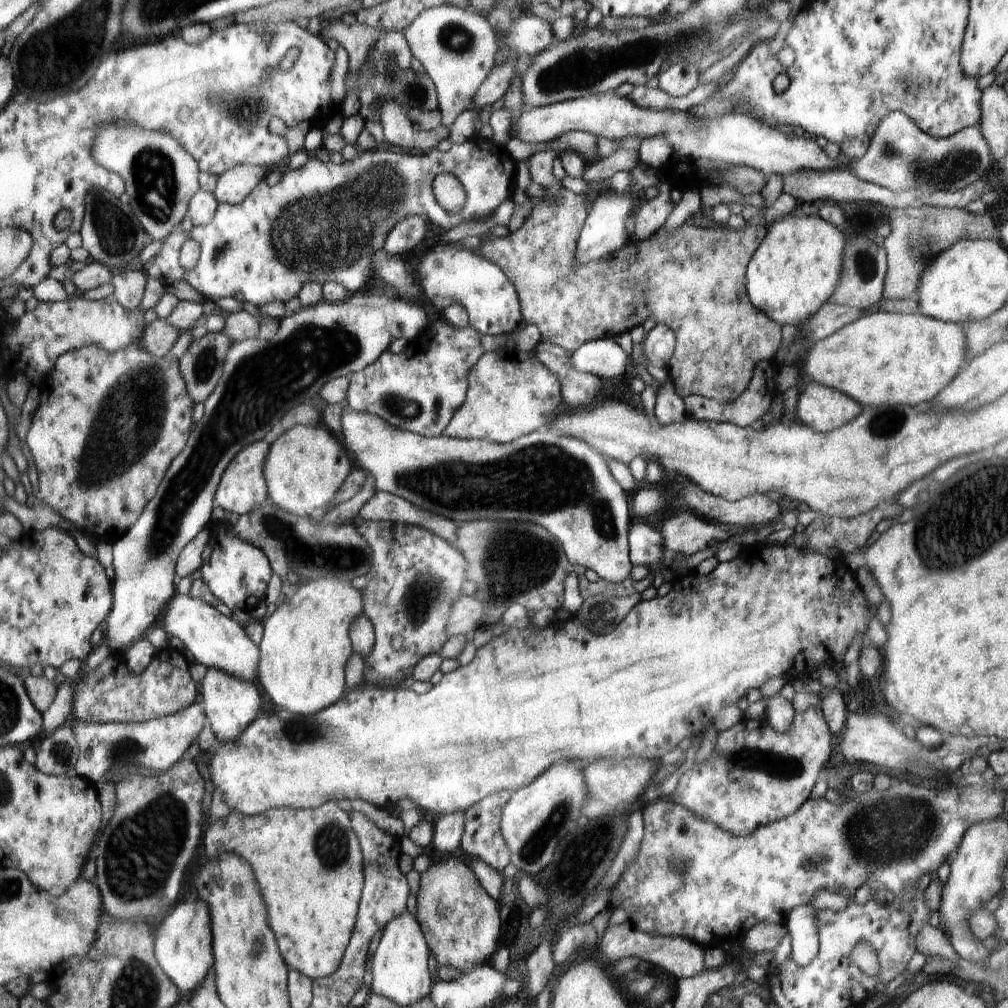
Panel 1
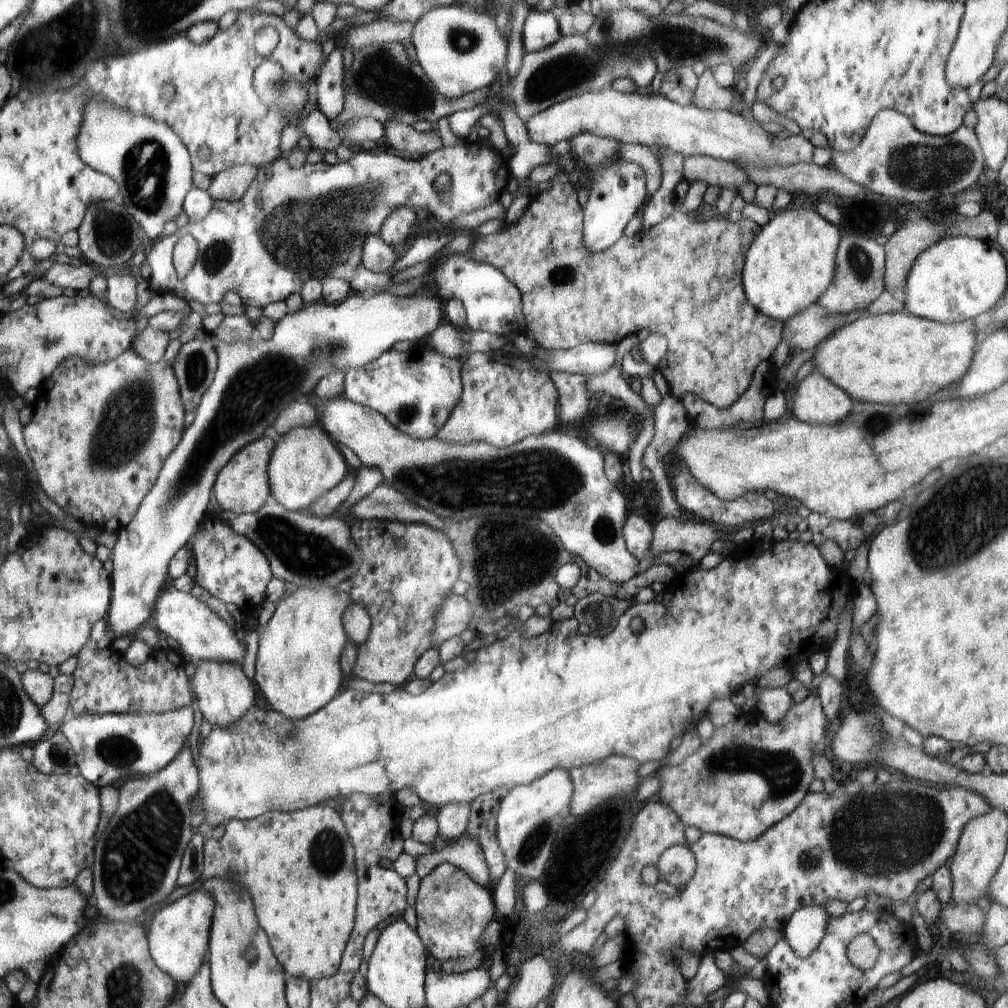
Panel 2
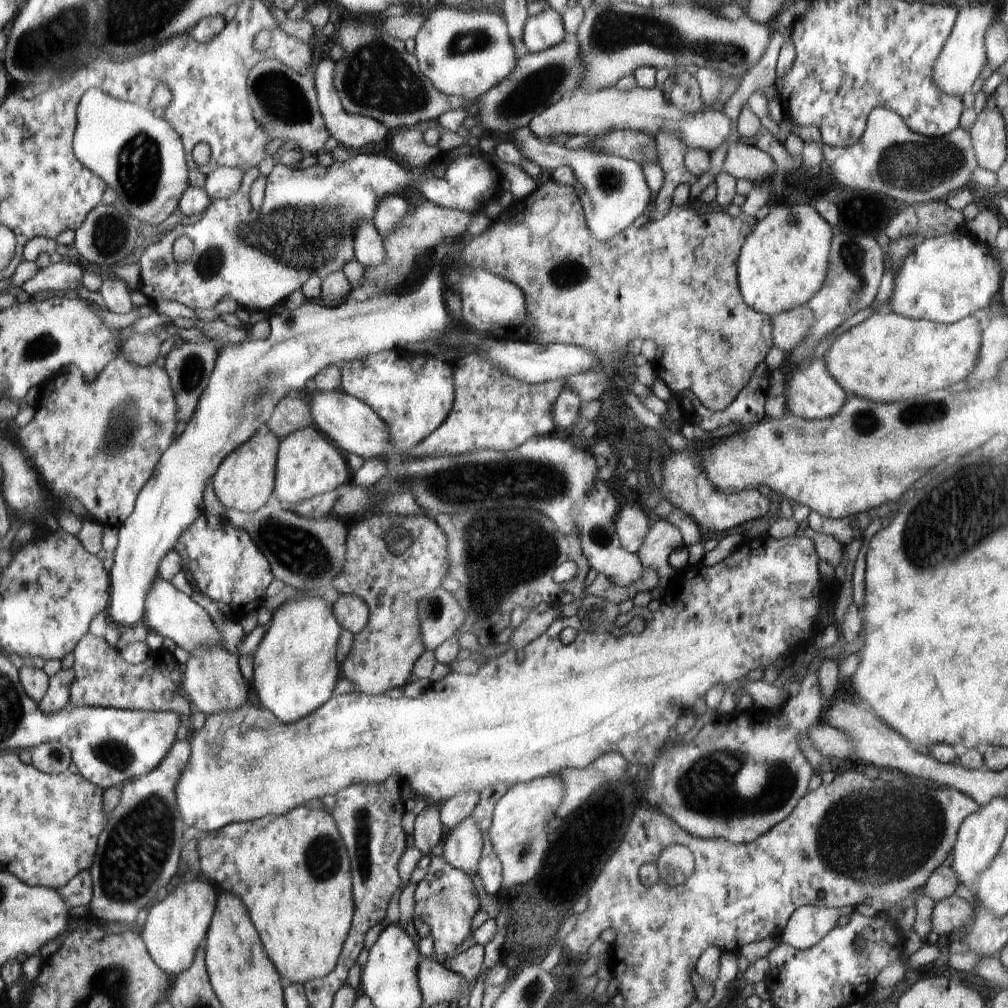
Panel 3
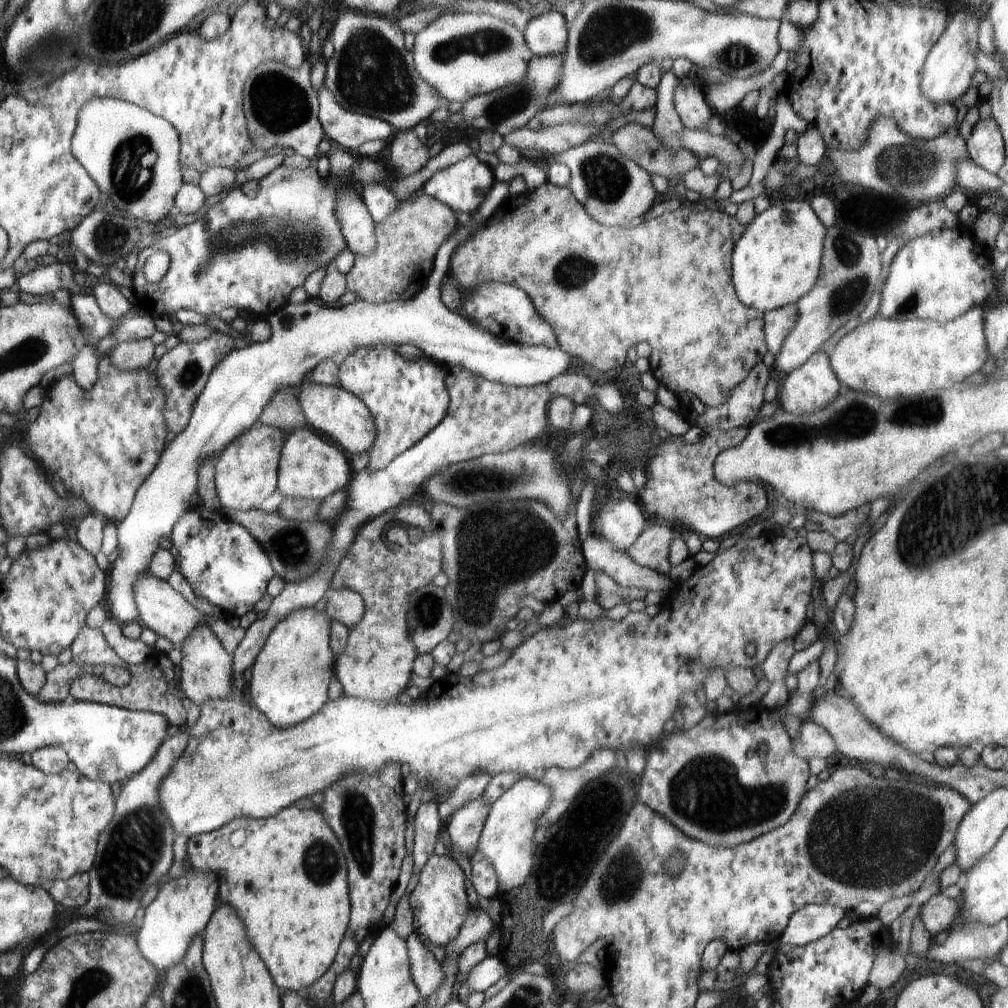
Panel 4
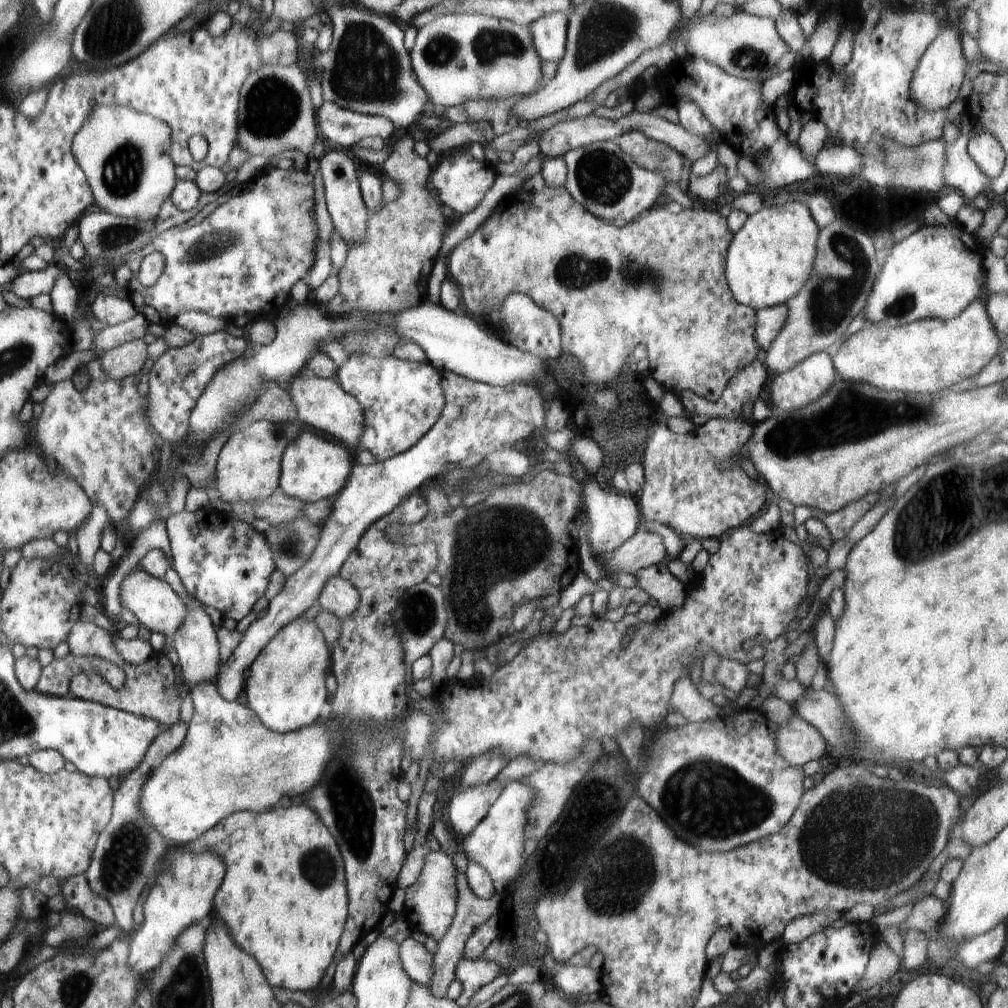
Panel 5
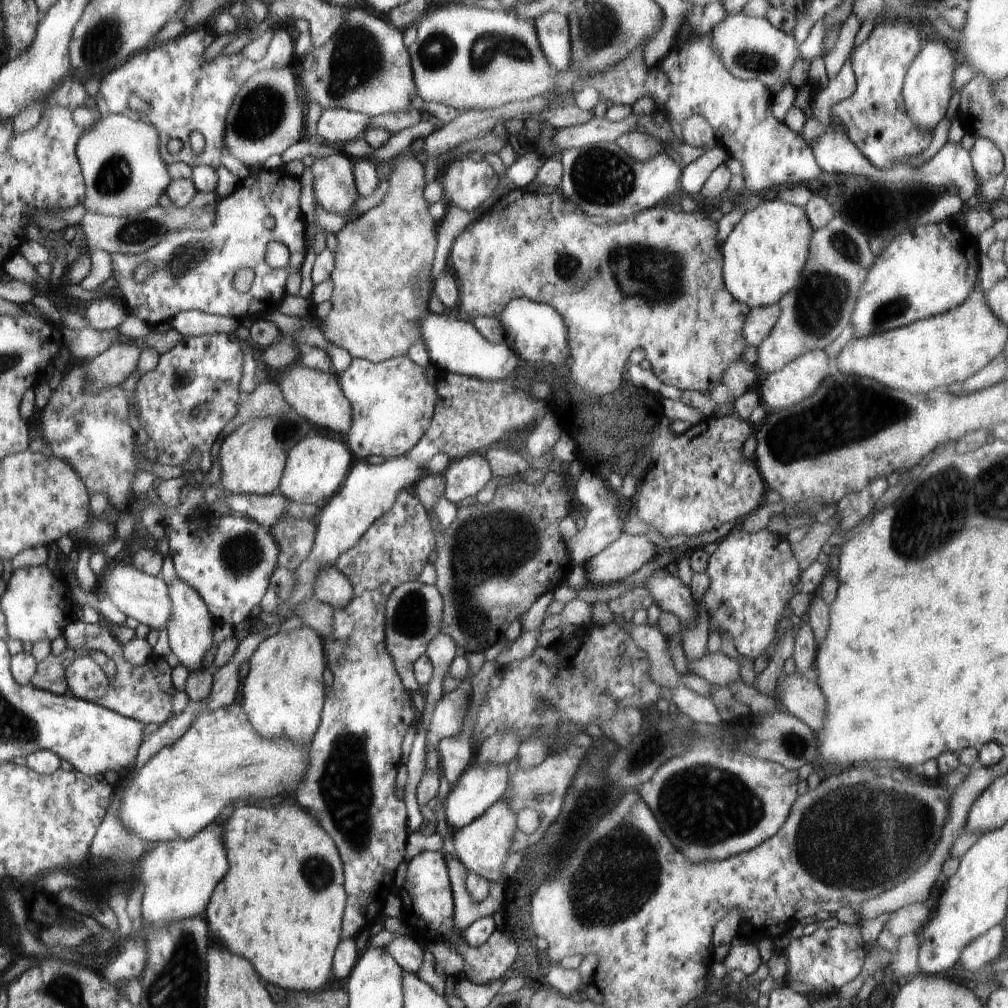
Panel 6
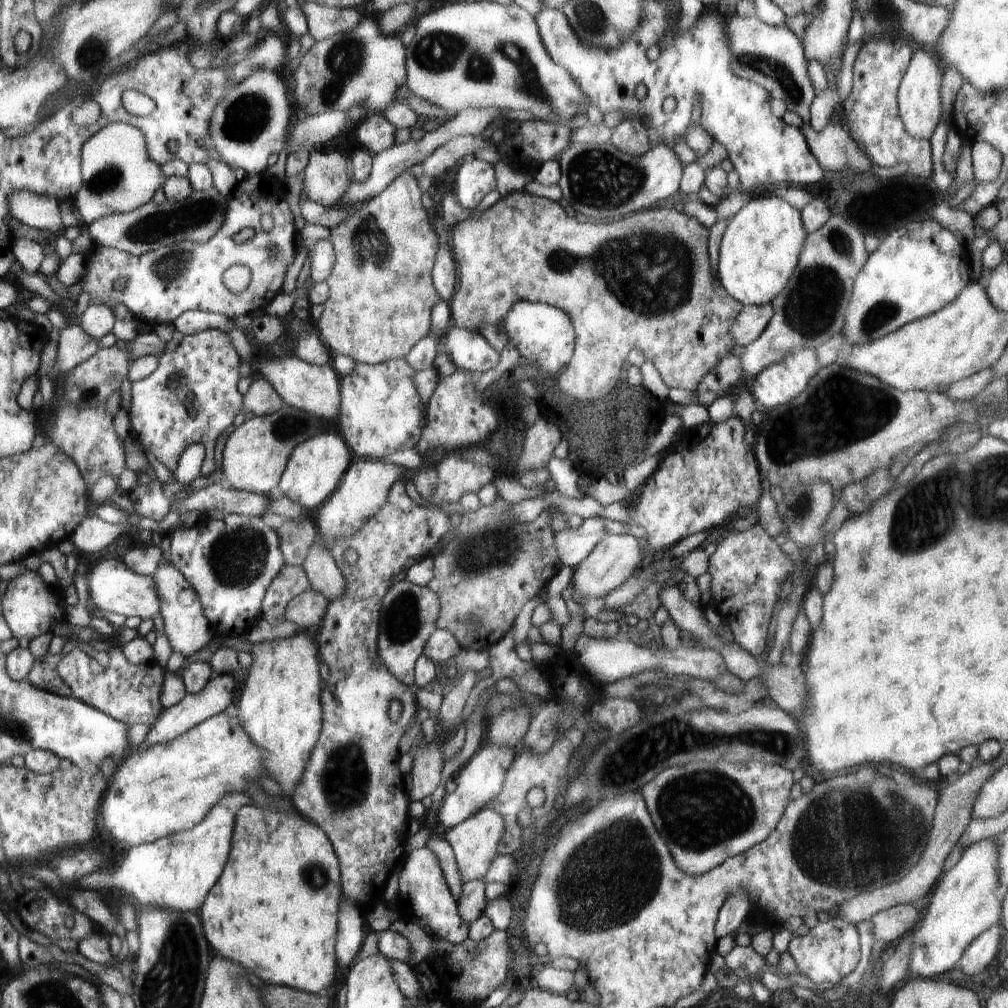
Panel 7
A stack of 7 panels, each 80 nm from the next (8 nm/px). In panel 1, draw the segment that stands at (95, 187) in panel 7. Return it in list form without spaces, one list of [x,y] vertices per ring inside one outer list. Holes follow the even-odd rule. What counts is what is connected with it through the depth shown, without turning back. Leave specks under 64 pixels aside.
[[[104,126],[97,129],[92,148],[93,159],[99,165],[124,178],[132,212],[153,241],[162,240],[174,232],[189,212],[191,198],[202,190],[199,163],[172,136],[166,138],[166,134],[143,128],[123,130]]]

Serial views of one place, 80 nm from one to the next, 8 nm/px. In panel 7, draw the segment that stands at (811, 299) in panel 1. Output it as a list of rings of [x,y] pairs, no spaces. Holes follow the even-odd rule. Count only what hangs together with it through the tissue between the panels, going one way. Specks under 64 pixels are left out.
[[[777,196],[755,197],[743,206],[724,230],[717,274],[727,294],[743,305],[770,305],[787,286],[800,261],[807,236],[800,212]]]

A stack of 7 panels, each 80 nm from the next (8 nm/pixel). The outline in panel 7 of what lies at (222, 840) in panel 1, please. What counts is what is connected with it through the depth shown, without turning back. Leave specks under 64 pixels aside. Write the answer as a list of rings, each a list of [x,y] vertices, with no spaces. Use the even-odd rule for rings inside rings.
[[[245,805],[236,817],[230,860],[198,912],[203,920],[204,938],[208,946],[216,950],[216,956],[240,962],[267,985],[282,984],[320,995],[332,984],[336,974],[334,944],[339,933],[343,884],[335,848],[327,834],[308,819],[301,818],[294,806],[281,811]]]

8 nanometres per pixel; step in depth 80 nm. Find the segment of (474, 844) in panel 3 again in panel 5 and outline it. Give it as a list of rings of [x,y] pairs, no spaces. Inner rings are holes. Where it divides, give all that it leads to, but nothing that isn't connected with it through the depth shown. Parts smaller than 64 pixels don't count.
[[[494,780],[454,794],[444,817],[450,830],[463,837],[468,836],[486,817],[503,788],[498,780]]]

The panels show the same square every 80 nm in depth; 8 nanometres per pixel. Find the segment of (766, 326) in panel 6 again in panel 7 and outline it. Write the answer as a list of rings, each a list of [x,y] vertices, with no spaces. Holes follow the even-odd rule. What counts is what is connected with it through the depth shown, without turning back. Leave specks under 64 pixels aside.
[[[744,305],[743,310],[740,310],[740,314],[732,320],[732,326],[730,326],[730,334],[734,342],[740,346],[748,346],[768,326],[772,314],[774,310],[770,305]]]

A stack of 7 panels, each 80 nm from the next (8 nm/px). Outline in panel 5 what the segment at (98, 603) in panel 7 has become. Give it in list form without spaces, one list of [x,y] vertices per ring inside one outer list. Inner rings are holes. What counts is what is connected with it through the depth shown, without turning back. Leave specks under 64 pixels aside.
[[[140,568],[133,569],[120,584],[120,602],[134,614],[141,626],[165,636],[174,636],[186,618],[186,606],[179,595],[165,581]]]

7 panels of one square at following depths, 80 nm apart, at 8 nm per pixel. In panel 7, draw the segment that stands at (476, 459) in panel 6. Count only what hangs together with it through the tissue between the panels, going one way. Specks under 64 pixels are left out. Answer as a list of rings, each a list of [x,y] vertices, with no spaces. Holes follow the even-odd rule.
[[[451,452],[438,459],[440,460],[435,464],[436,476],[438,476],[436,492],[432,494],[432,498],[425,499],[428,506],[419,505],[414,501],[409,493],[410,487],[407,480],[398,480],[392,486],[387,502],[384,502],[376,515],[368,518],[368,522],[354,536],[338,538],[330,549],[336,566],[344,576],[344,594],[338,600],[329,601],[326,615],[322,618],[322,629],[318,634],[320,656],[329,668],[322,699],[323,733],[320,734],[320,740],[316,742],[312,756],[308,758],[303,781],[296,786],[289,798],[294,808],[301,814],[301,818],[306,818],[320,827],[320,830],[323,830],[331,840],[339,858],[342,892],[346,900],[358,908],[363,918],[376,908],[376,904],[385,902],[383,900],[384,888],[390,876],[390,868],[394,868],[394,862],[404,852],[402,840],[398,840],[398,832],[402,832],[408,826],[408,818],[406,818],[408,806],[406,806],[402,772],[398,768],[398,742],[402,734],[406,732],[406,726],[410,724],[412,716],[418,714],[414,692],[406,688],[402,682],[398,682],[378,658],[378,616],[380,616],[382,598],[394,582],[405,575],[415,561],[430,558],[433,548],[441,542],[442,538],[446,538],[452,529],[456,517],[450,516],[449,512],[444,510],[444,503],[450,506],[450,504],[458,503],[468,493],[477,494],[486,484],[494,482],[496,476],[492,468],[464,460],[459,452]],[[346,550],[356,552],[356,562],[348,564],[344,560],[342,555]],[[396,699],[399,699],[402,704],[402,714],[400,714],[400,720],[390,720],[388,706],[392,700]]]

